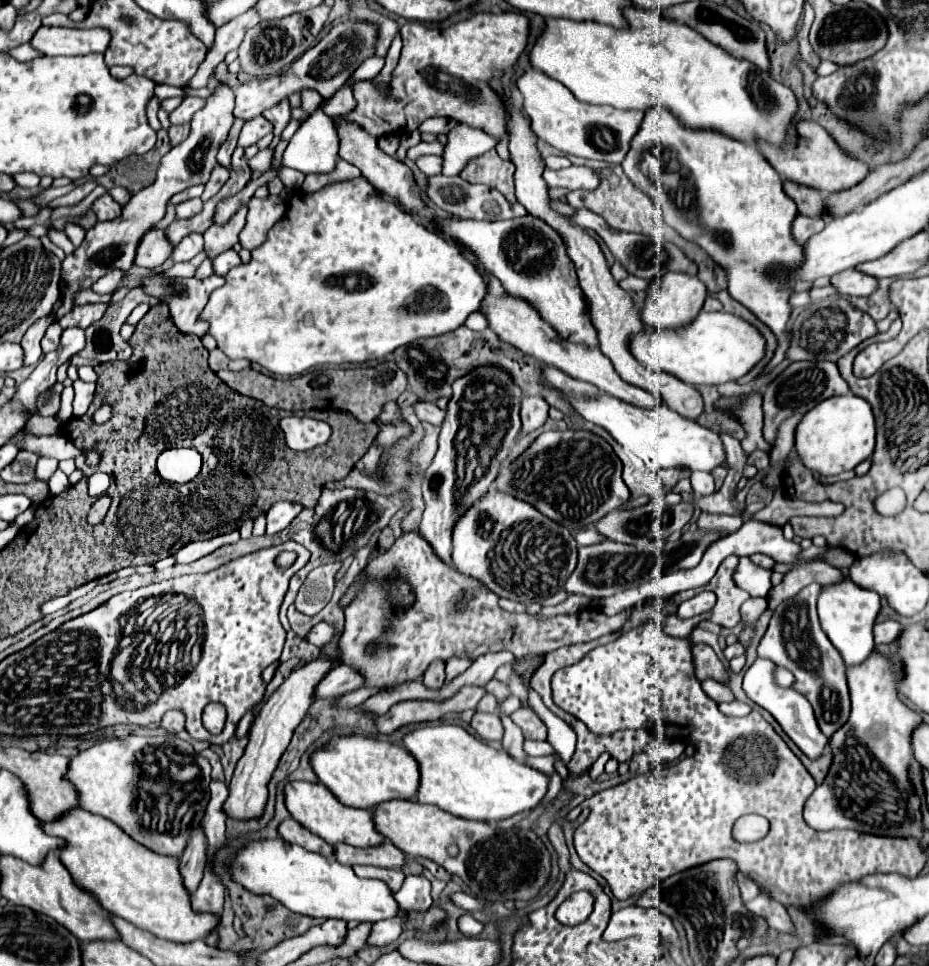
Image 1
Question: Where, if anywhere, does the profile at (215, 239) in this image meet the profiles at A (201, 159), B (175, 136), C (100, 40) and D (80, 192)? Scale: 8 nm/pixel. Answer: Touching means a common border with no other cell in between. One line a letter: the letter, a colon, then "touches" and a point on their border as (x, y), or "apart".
A: apart
B: apart
C: apart
D: apart

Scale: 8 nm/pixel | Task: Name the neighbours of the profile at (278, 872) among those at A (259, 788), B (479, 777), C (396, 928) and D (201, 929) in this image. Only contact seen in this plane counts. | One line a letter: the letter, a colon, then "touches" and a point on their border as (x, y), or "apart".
A: apart
B: apart
C: touches (387, 919)
D: apart

